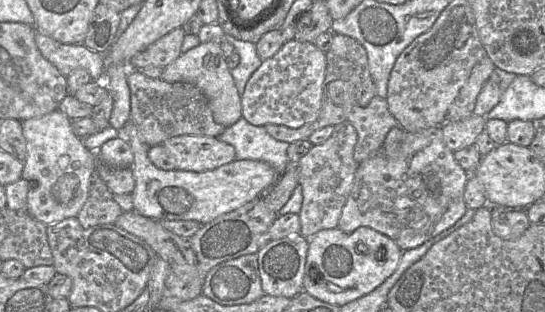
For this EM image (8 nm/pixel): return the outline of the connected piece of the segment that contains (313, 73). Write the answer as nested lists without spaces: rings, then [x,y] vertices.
[[[295,38],[287,41],[274,56],[262,61],[249,78],[241,97],[242,117],[254,126],[276,124],[300,128],[313,122],[318,118],[321,110],[325,76],[326,53],[310,42],[298,41]]]

